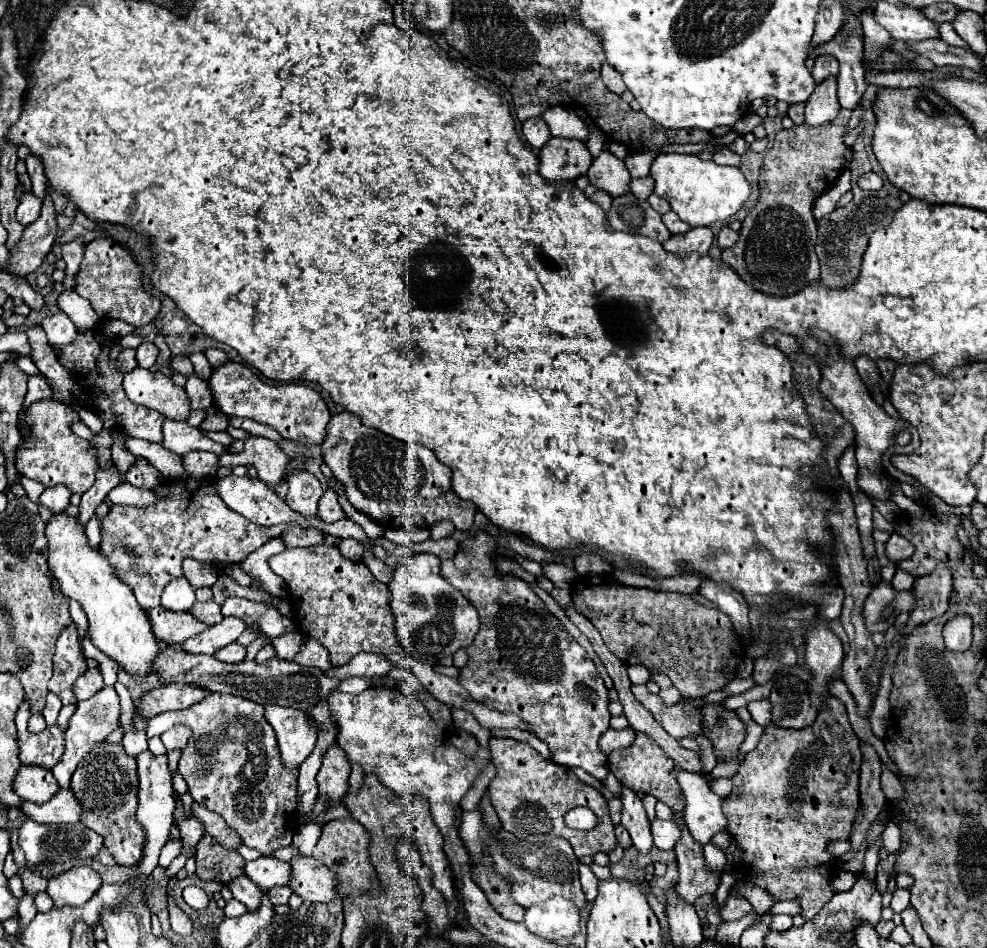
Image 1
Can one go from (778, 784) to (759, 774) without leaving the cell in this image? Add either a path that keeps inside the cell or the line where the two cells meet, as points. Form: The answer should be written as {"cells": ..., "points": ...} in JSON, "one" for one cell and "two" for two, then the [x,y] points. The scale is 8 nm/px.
{"cells":"one","points":[[769,782]]}

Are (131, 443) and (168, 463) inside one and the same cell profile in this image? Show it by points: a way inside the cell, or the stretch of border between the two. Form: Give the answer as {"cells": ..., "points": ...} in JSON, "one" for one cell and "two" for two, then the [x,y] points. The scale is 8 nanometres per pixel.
{"cells":"one","points":[[149,453]]}

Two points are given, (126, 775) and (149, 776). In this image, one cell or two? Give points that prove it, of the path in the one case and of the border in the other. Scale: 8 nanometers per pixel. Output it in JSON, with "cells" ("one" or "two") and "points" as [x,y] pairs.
{"cells":"two","points":[[143,856],[146,833],[144,827],[136,818],[139,804],[139,778],[136,757]]}

